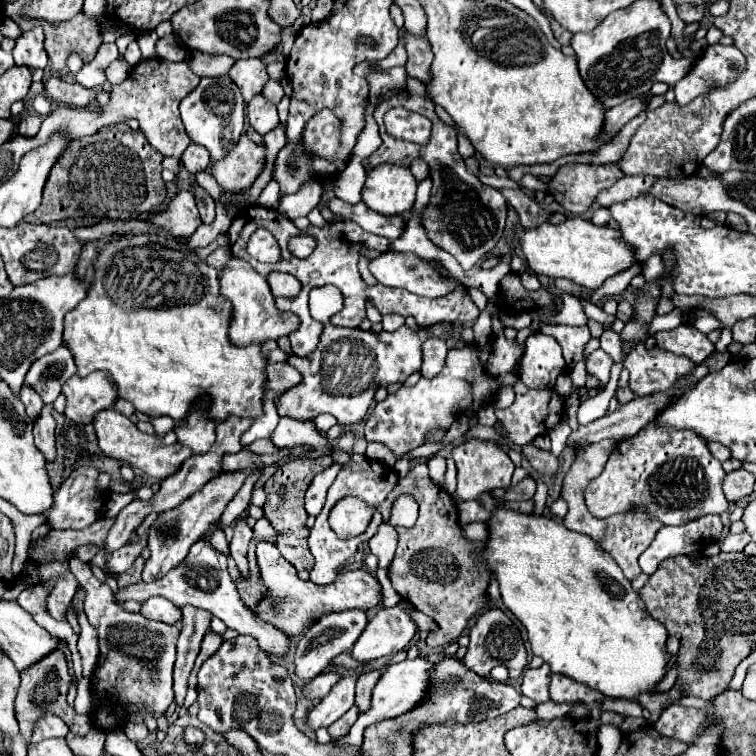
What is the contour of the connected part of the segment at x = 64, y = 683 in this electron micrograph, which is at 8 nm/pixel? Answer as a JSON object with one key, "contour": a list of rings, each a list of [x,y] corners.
{"contour":[[[55,648],[53,652],[43,656],[39,662],[31,664],[29,668],[21,670],[19,676],[21,676],[21,684],[19,684],[17,698],[15,698],[15,714],[17,714],[17,722],[19,722],[19,732],[21,732],[21,736],[27,744],[33,736],[37,720],[45,714],[55,714],[55,716],[63,718],[67,722],[67,726],[71,728],[71,732],[77,734],[77,736],[85,736],[91,730],[89,716],[79,716],[65,698],[69,682],[71,682],[71,674],[69,674],[65,654],[59,648]]]}

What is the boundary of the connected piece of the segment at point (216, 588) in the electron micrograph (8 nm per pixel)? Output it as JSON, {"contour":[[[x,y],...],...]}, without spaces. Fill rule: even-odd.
{"contour":[[[199,540],[197,544],[193,544],[193,548],[189,550],[189,556],[183,560],[183,564],[179,564],[173,572],[169,572],[165,578],[157,580],[157,582],[139,582],[139,584],[129,584],[119,588],[115,594],[115,602],[123,604],[127,600],[147,600],[151,596],[165,596],[167,600],[171,600],[177,606],[185,606],[191,604],[195,608],[203,608],[209,610],[211,614],[215,614],[217,618],[221,618],[225,622],[227,628],[237,630],[239,634],[249,634],[253,638],[257,638],[261,650],[269,656],[277,656],[277,658],[285,658],[289,654],[291,648],[291,640],[289,636],[285,636],[281,630],[265,624],[263,620],[259,620],[239,598],[235,582],[231,580],[229,572],[227,572],[227,558],[223,552],[219,552],[217,548],[213,548],[209,542]]]}

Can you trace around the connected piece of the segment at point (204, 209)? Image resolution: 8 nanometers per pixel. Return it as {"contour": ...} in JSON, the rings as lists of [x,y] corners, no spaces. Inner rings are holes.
{"contour":[[[191,182],[191,190],[193,190],[193,196],[197,200],[197,208],[199,208],[201,220],[205,224],[211,224],[213,218],[215,218],[215,200],[197,182]]]}

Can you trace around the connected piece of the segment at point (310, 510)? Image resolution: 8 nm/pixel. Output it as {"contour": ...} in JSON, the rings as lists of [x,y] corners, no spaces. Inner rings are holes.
{"contour":[[[331,464],[325,472],[317,474],[305,494],[305,510],[309,516],[317,516],[325,504],[325,496],[329,486],[333,484],[333,480],[337,478],[337,474],[343,470],[343,464]]]}

